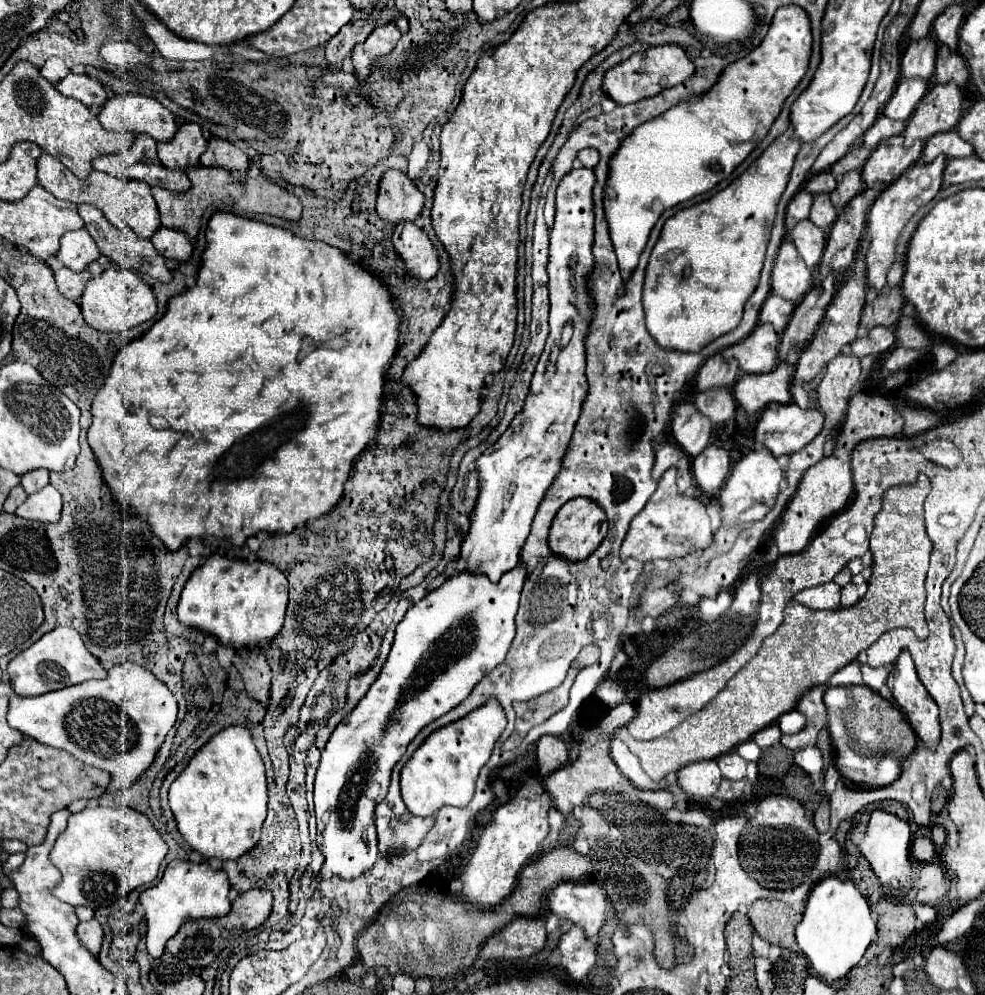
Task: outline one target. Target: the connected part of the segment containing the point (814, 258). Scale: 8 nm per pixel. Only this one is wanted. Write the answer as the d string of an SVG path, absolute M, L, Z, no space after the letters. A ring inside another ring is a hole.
M803 220L789 232L789 240L797 246L809 268L815 268L819 264L825 250L825 232L821 228L813 226L811 220Z

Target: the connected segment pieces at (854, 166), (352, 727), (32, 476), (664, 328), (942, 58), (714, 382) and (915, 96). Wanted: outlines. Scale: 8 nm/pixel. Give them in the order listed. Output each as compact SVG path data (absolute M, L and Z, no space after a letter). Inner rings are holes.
M861 144L853 146L841 160L837 160L837 164L833 164L831 174L839 180L839 178L841 178L845 172L849 172L849 170L861 170L863 164L865 164L865 160L869 158L869 154L871 154L869 148L865 148L865 146L861 146Z
M523 562L505 572L499 582L491 582L487 576L461 570L459 574L445 580L437 590L429 592L421 602L413 604L405 618L397 624L395 642L381 676L373 682L355 710L335 728L321 754L315 778L317 846L325 856L325 864L319 872L321 878L339 876L351 880L361 878L373 868L379 856L373 810L387 794L393 766L405 754L409 742L421 732L421 728L463 702L473 686L505 660L505 654L515 638L515 614L519 608L525 576L527 566Z
M31 470L25 476L21 476L21 484L27 494L33 494L49 484L49 472L47 470Z
M787 128L781 136L777 136L769 146L767 150L737 178L733 180L725 190L717 192L715 196L711 196L709 200L705 202L699 202L695 206L689 206L685 210L679 210L675 216L671 216L665 224L663 224L663 230L661 230L661 236L651 252L651 258L649 258L649 266L647 266L647 276L645 276L645 288L643 288L643 306L645 306L645 314L647 314L647 330L651 332L651 336L657 340L657 344L661 348L673 348L673 350L681 350L681 352L697 352L701 350L705 344L709 344L711 340L727 334L729 330L737 328L737 324L741 322L741 316L743 316L743 306L747 302L747 298L753 294L753 290L757 288L757 280L759 280L759 274L761 274L761 268L763 268L763 258L765 258L765 248L767 248L767 242L769 242L769 234L771 234L771 228L773 228L773 220L775 220L775 212L777 212L777 200L781 198L781 192L785 192L785 184L789 182L789 172L795 164L795 156L801 148L801 140L793 134L791 128Z
M939 46L935 78L937 78L939 84L945 84L945 82L953 80L953 82L957 82L957 86L963 86L969 78L969 70L967 70L965 60L957 52L953 52L945 46Z
M721 354L711 356L697 372L697 388L699 390L709 390L713 386L733 386L735 374L729 372L729 364L723 360Z
M901 78L899 86L893 92L891 100L887 102L883 114L891 120L909 120L915 106L919 104L919 100L925 96L927 88L929 88L927 80L917 80L917 78L905 80L905 78Z

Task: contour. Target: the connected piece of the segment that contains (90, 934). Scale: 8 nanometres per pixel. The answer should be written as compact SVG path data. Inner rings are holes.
M95 918L89 920L89 922L79 922L77 936L93 956L99 954L99 948L101 948L101 942L103 942L103 930L101 930L101 924Z

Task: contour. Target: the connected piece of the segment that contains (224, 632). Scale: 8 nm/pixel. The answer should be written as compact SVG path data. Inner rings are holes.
M213 554L201 568L193 572L193 576L187 580L181 592L181 600L177 606L181 624L205 630L209 636L215 636L219 644L233 646L235 650L261 646L263 640L271 642L283 628L285 610L287 610L287 578L279 572L279 568L261 560L255 562L227 560L217 554Z

